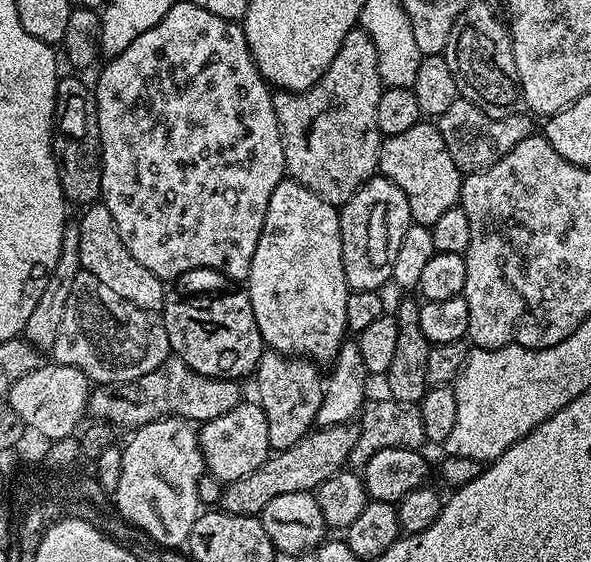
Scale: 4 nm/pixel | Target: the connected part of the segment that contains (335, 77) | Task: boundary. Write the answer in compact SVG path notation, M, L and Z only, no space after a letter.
M356 26L349 30L349 34L345 38L337 58L333 58L333 62L329 66L329 70L325 70L325 74L312 88L307 88L304 92L276 91L272 95L271 101L275 107L275 117L279 119L279 133L283 136L283 167L286 175L290 179L296 180L301 186L313 190L313 194L317 194L317 198L321 198L330 204L342 206L347 200L353 198L357 194L358 188L371 176L376 175L379 166L381 133L377 126L377 102L381 98L384 87L385 85L383 79L379 77L379 67L377 66L377 46L373 46L373 38L369 38L369 34L363 28Z

